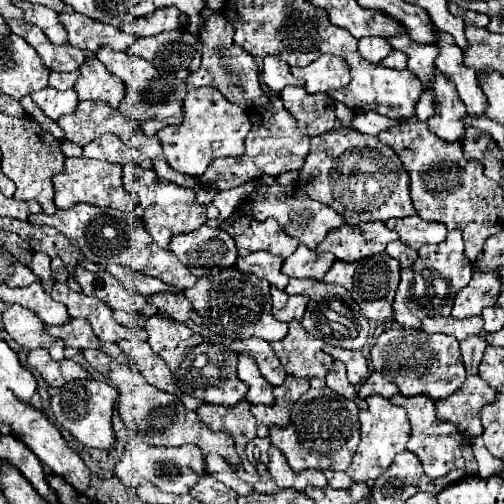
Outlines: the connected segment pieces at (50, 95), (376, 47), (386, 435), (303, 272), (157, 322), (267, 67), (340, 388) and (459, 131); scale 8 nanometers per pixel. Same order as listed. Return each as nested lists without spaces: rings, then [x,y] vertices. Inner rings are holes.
[[[47,86],[39,92],[33,92],[31,98],[45,112],[45,116],[49,116],[51,120],[61,118],[63,114],[71,114],[79,104],[75,90],[63,90],[61,92],[61,90],[55,90],[51,86]]]
[[[369,36],[369,38],[359,38],[359,54],[369,60],[379,64],[391,50],[391,44],[385,38],[377,38],[377,36]]]
[[[377,394],[369,396],[365,400],[367,400],[369,408],[359,412],[361,442],[351,460],[351,466],[345,470],[353,478],[353,482],[367,482],[367,480],[375,480],[377,476],[381,476],[387,470],[387,466],[393,462],[395,454],[405,450],[405,444],[409,440],[409,420],[401,406],[393,404],[389,398],[381,398]]]
[[[301,246],[283,262],[283,272],[287,276],[295,278],[313,278],[313,280],[323,280],[325,272],[331,268],[335,262],[333,254],[317,254],[315,250],[309,250],[307,246]]]
[[[159,312],[155,316],[143,320],[141,326],[149,334],[149,346],[153,348],[153,352],[175,348],[181,340],[187,340],[193,334],[191,328],[187,328],[185,324],[175,322],[175,320],[167,318],[167,316],[159,314]]]
[[[267,56],[263,60],[263,80],[273,94],[279,94],[285,86],[295,86],[297,82],[297,78],[289,72],[289,64],[273,56]]]
[[[333,362],[333,370],[327,374],[327,386],[345,398],[351,398],[355,394],[355,386],[347,380],[345,366],[341,366],[341,362]]]
[[[441,70],[433,78],[433,90],[437,90],[437,114],[429,118],[429,132],[443,140],[459,140],[465,136],[461,116],[465,114],[465,104],[457,98],[457,90]]]

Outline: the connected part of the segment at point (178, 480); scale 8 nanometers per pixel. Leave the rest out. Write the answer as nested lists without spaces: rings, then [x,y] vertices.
[[[129,442],[125,444],[125,452],[115,466],[115,474],[129,488],[137,488],[139,484],[153,482],[159,490],[185,494],[195,484],[197,476],[205,474],[205,464],[201,450],[197,450],[197,446],[191,444],[175,448],[175,446],[151,446],[145,442]]]

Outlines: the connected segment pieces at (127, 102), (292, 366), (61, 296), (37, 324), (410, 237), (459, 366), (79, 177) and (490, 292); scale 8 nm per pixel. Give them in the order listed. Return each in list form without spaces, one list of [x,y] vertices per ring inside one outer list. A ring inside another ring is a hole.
[[[103,46],[97,52],[97,58],[103,62],[103,66],[109,72],[119,76],[125,84],[125,98],[117,108],[121,114],[125,114],[125,118],[137,120],[141,124],[149,120],[161,120],[165,124],[183,122],[183,98],[187,94],[187,84],[185,84],[187,72],[163,72],[139,56],[133,56],[129,52],[113,52],[107,46]]]
[[[289,322],[289,332],[283,340],[271,344],[287,374],[313,378],[325,376],[333,358],[323,352],[325,342],[303,330],[301,322]]]
[[[55,282],[51,296],[57,302],[67,306],[71,318],[85,318],[101,342],[117,342],[117,340],[129,338],[131,330],[135,330],[135,328],[117,324],[111,316],[109,306],[105,306],[101,300],[97,300],[93,296],[85,296],[81,292],[73,292],[65,284]]]
[[[19,304],[7,306],[3,312],[3,324],[9,336],[27,350],[33,348],[47,348],[53,360],[63,360],[65,344],[61,340],[53,340],[45,330],[43,322],[27,308]]]
[[[419,216],[389,218],[385,226],[395,230],[399,240],[413,250],[419,250],[423,244],[439,244],[447,236],[447,226],[441,226],[441,222],[425,222]]]
[[[391,328],[377,338],[377,344],[371,348],[373,370],[389,378],[399,386],[403,396],[425,394],[429,398],[447,398],[465,382],[465,366],[461,362],[457,338],[443,334],[425,334],[423,330],[413,328]]]
[[[67,158],[65,170],[53,178],[55,186],[55,206],[65,210],[79,202],[87,202],[93,206],[107,206],[121,212],[135,212],[143,215],[137,196],[131,196],[121,182],[121,166],[111,162],[99,162],[99,160],[87,160],[87,158]]]
[[[475,272],[471,282],[463,290],[457,292],[451,314],[455,318],[481,314],[483,308],[495,306],[499,290],[501,290],[501,278],[497,278],[497,274]]]

